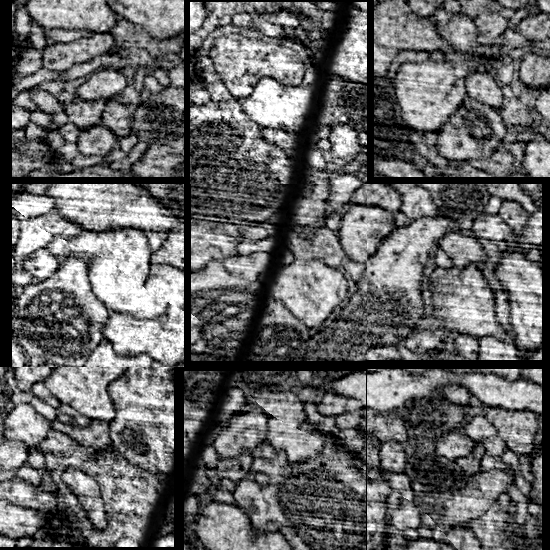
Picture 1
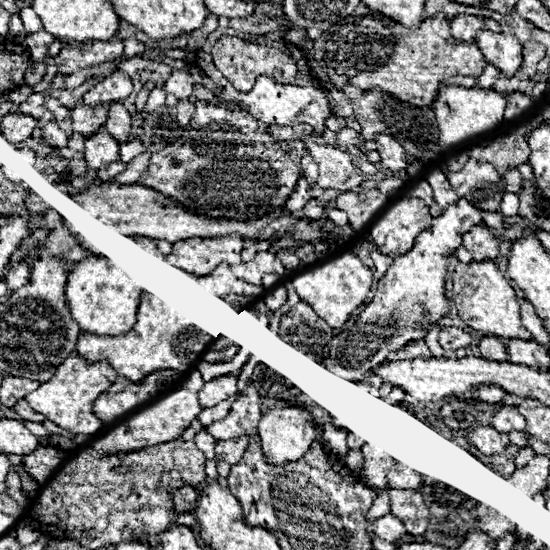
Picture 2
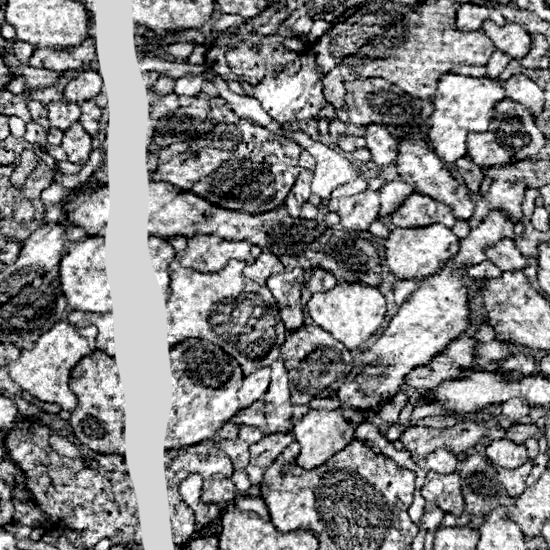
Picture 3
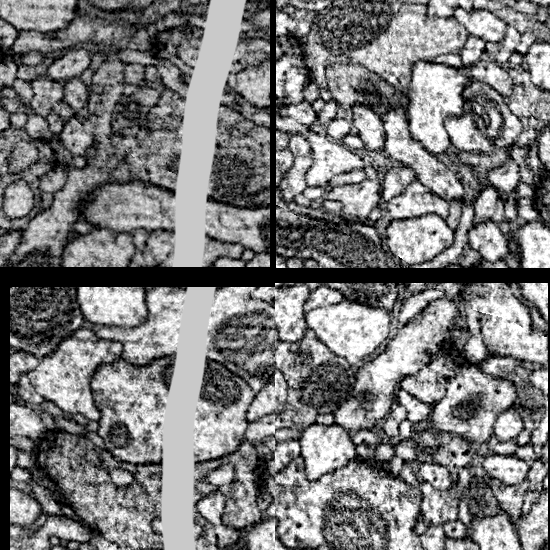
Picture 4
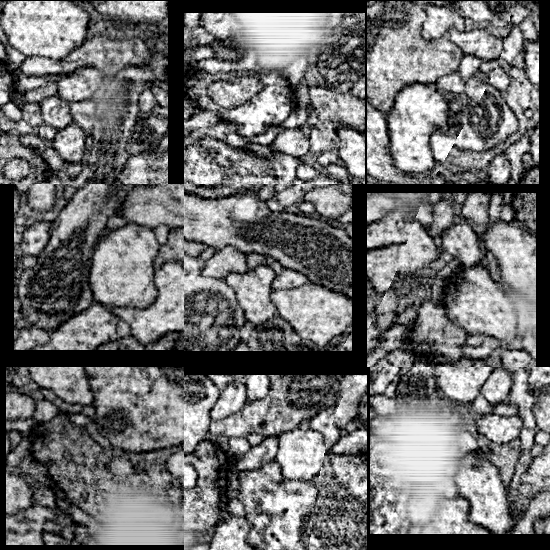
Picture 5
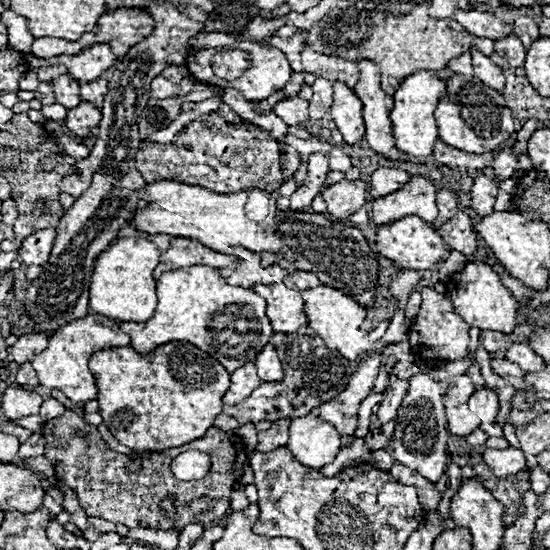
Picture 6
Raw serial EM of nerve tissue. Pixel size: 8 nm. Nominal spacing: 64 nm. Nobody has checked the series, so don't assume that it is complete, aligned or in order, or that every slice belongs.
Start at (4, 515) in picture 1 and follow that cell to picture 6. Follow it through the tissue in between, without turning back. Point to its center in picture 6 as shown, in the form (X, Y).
(16, 488)

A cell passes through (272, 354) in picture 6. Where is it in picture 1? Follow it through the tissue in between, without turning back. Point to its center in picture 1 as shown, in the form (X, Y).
(248, 431)

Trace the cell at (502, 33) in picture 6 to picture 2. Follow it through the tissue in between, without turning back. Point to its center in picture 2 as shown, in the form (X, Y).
(505, 51)

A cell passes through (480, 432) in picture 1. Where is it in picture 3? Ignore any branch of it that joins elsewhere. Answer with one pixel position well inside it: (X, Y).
(520, 434)

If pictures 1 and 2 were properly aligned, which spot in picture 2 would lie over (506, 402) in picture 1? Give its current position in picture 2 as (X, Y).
(537, 397)

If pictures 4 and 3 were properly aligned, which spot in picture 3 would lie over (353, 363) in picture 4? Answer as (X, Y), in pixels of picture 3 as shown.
(352, 349)

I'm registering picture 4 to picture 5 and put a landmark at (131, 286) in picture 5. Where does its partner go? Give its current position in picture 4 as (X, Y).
(123, 306)

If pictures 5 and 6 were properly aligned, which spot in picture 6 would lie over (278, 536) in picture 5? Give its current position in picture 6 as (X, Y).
(290, 523)

